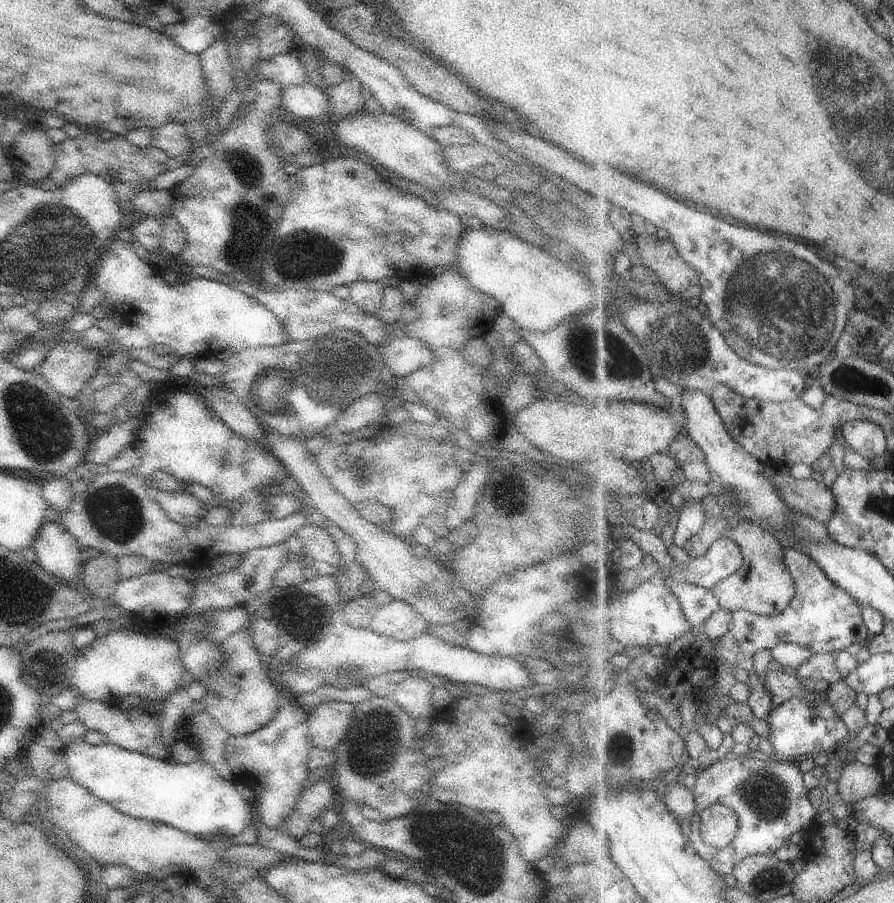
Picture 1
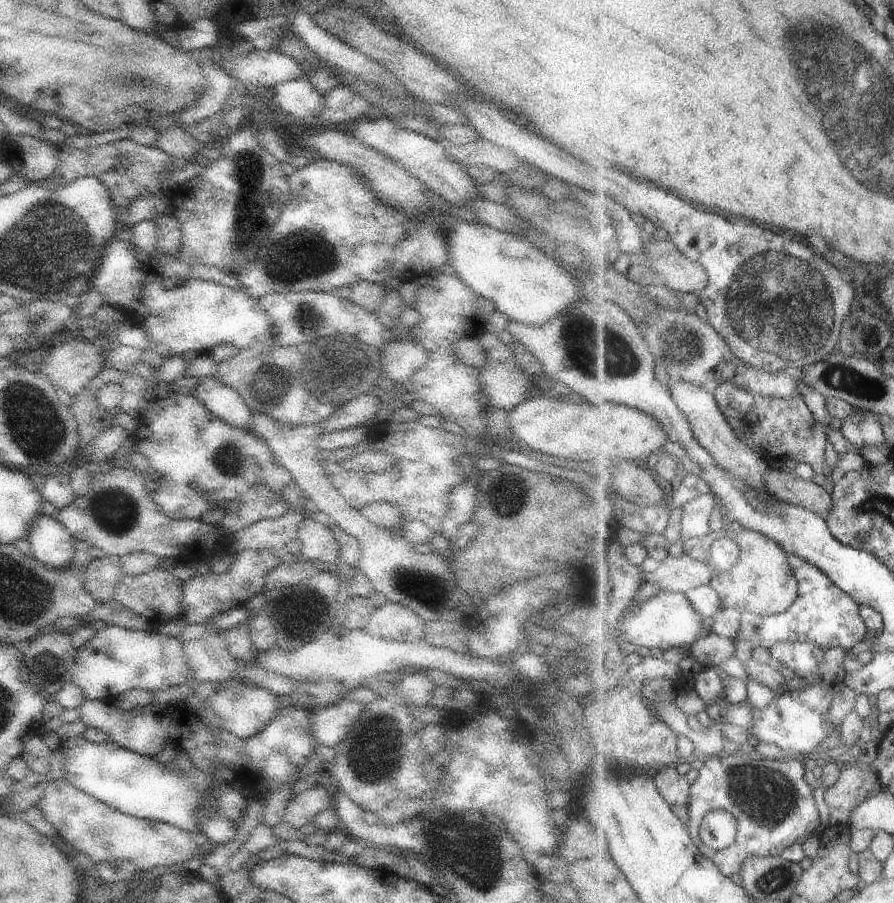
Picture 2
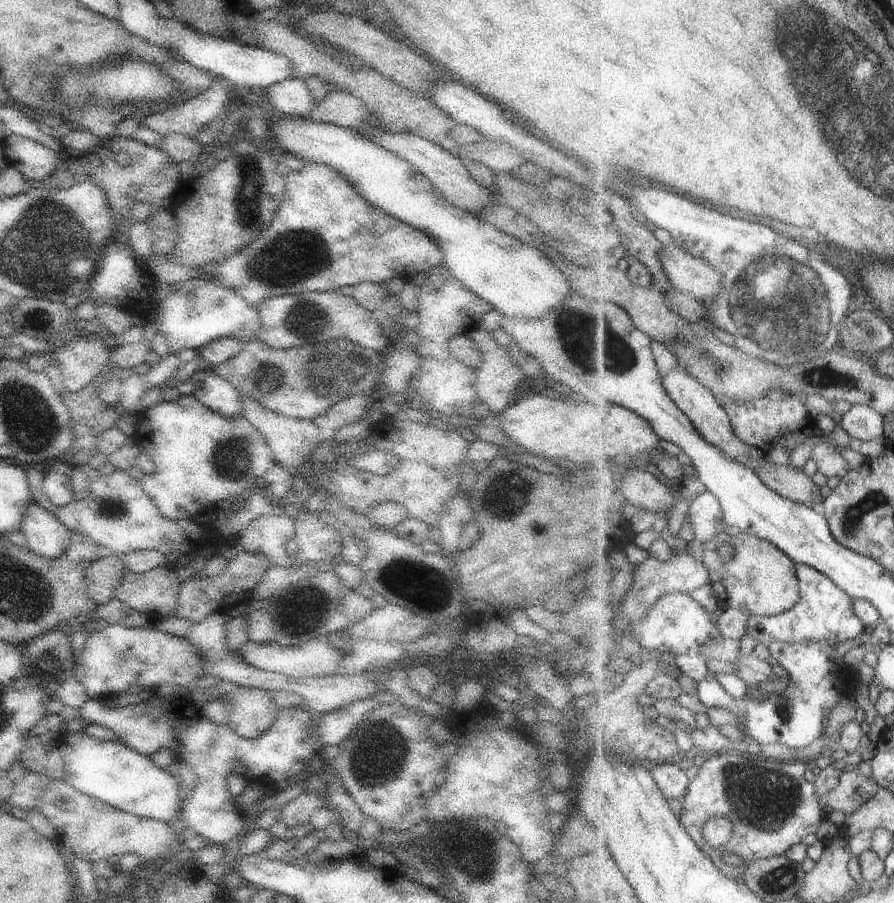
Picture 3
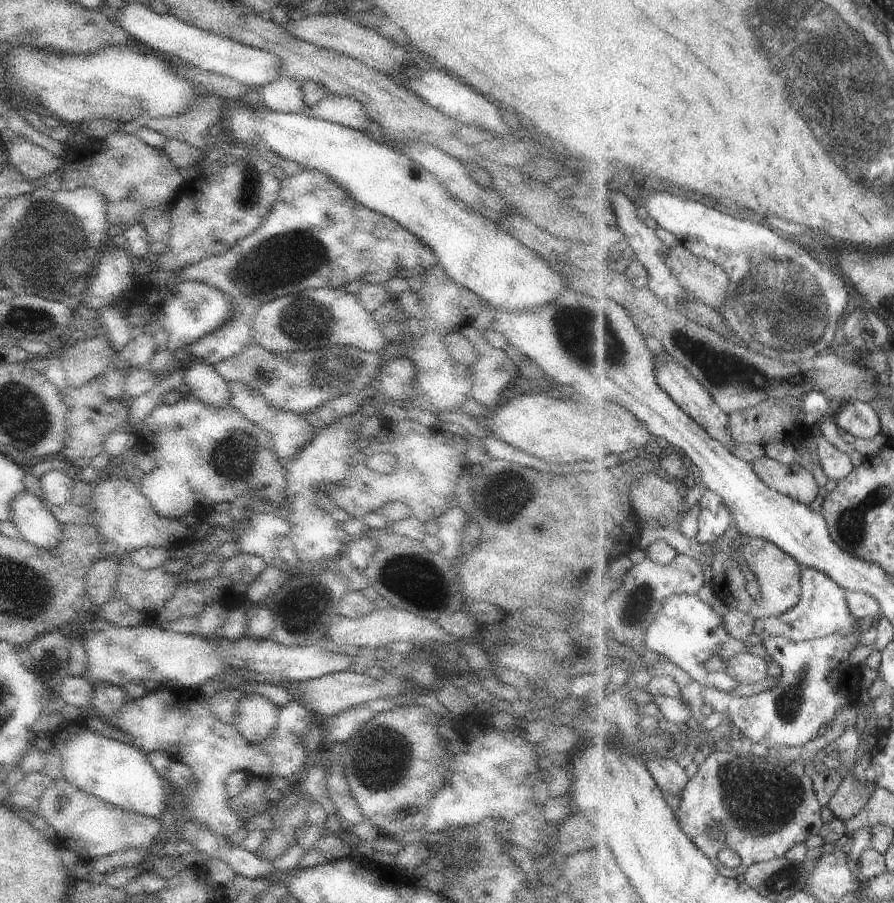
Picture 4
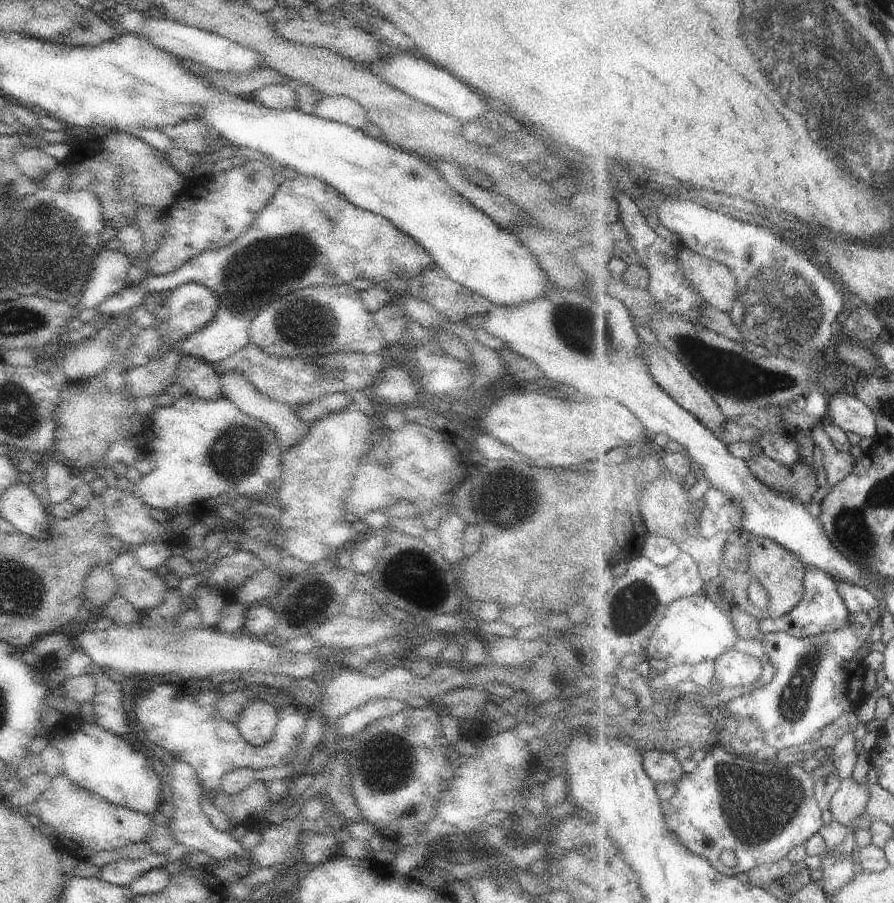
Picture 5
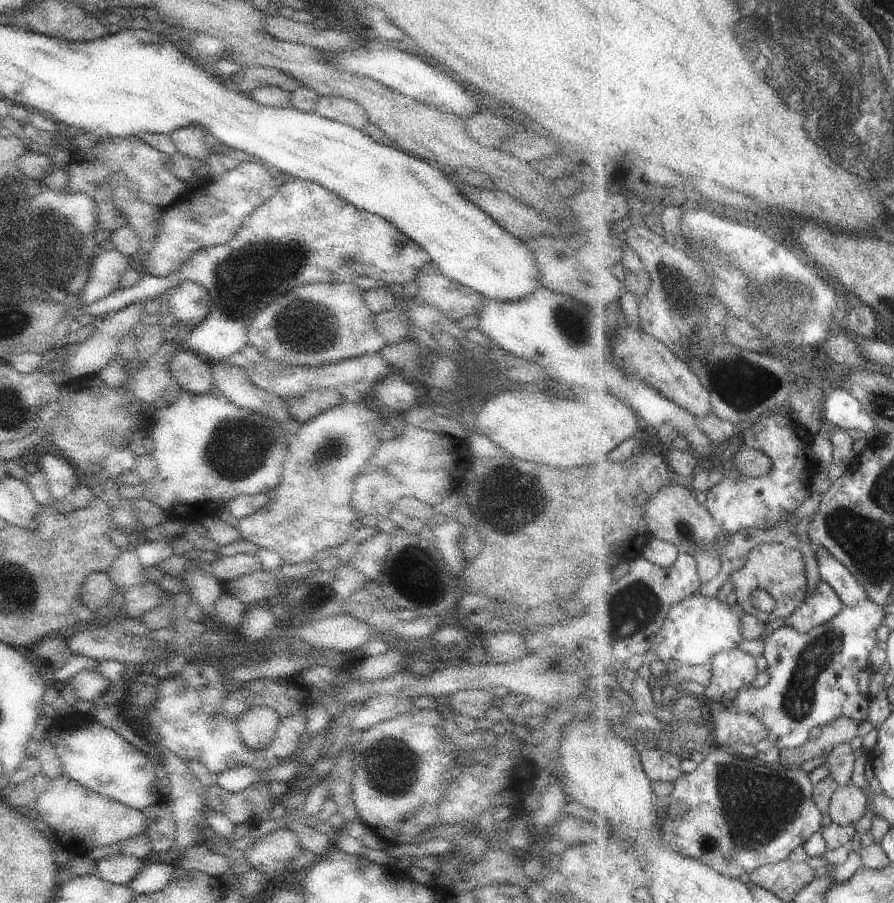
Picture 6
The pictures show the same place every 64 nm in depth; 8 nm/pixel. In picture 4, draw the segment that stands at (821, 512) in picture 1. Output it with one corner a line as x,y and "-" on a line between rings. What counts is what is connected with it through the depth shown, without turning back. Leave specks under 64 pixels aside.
766,455
752,465
767,486
806,505
811,504
819,494
819,484
810,467
803,467
798,462
786,465

